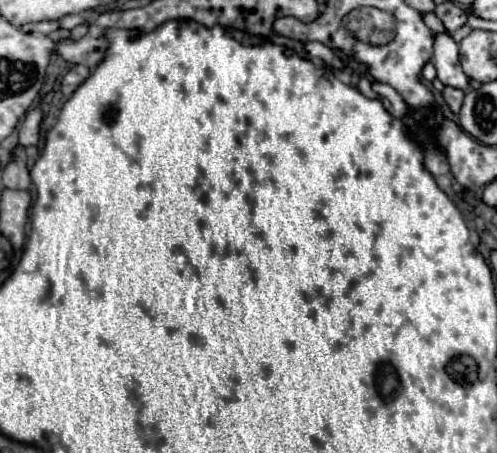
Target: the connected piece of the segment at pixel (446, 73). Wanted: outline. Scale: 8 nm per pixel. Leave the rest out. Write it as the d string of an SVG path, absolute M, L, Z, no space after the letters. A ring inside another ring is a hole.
M440 32L434 34L434 54L432 62L438 70L438 78L444 86L454 86L454 88L468 88L468 76L464 74L458 58L458 44L454 42L450 32Z

